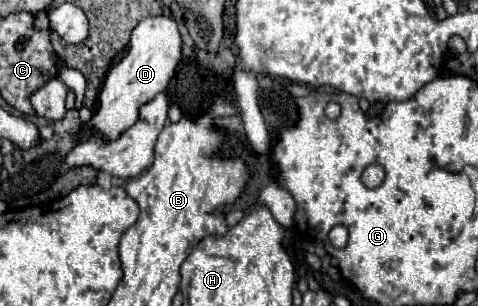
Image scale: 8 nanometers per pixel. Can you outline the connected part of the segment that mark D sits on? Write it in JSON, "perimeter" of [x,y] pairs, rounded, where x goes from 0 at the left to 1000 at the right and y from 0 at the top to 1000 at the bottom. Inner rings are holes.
{"perimeter":[[[312,52],[295,65],[282,98],[274,105],[270,163],[257,183],[253,203],[245,203],[215,275],[215,294],[207,307],[207,353],[195,366],[195,379],[165,412],[157,431],[161,464],[169,451],[195,451],[199,438],[211,444],[220,464],[245,458],[266,418],[282,405],[291,386],[291,359],[299,340],[320,327],[333,301],[341,301],[354,275],[354,261],[366,242],[366,222],[379,196],[379,118],[370,98],[366,59],[349,52]]]}

